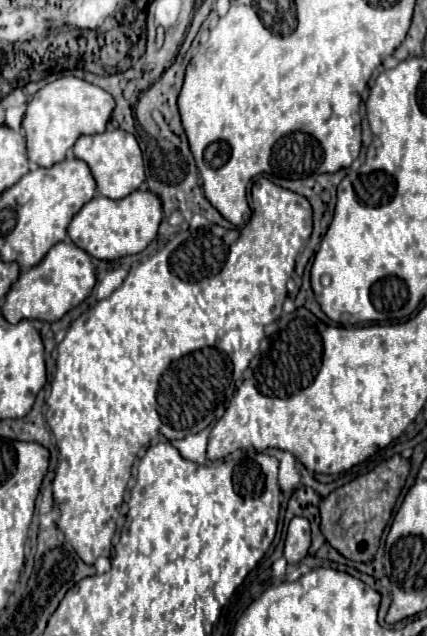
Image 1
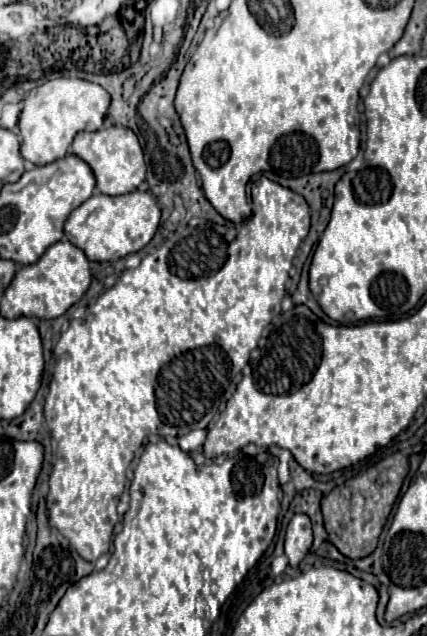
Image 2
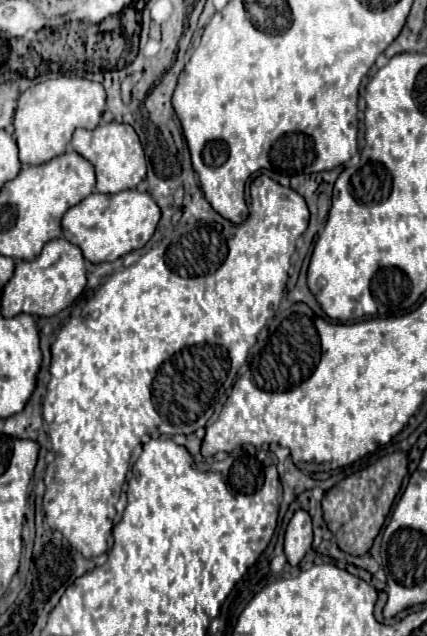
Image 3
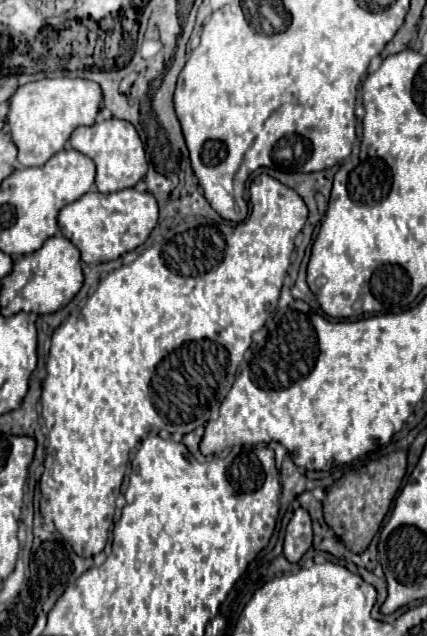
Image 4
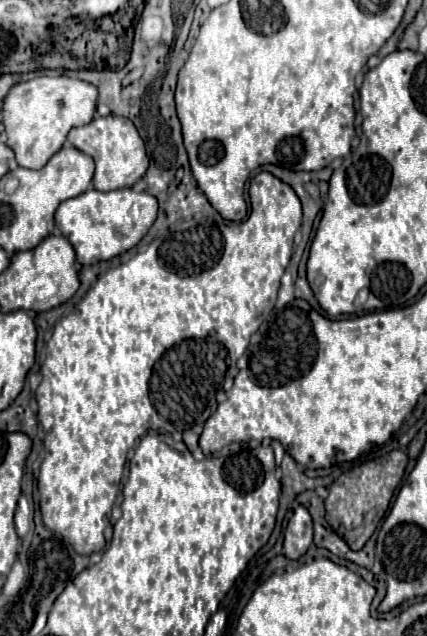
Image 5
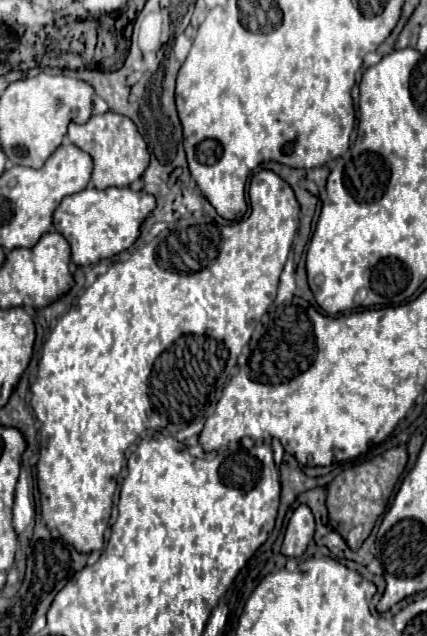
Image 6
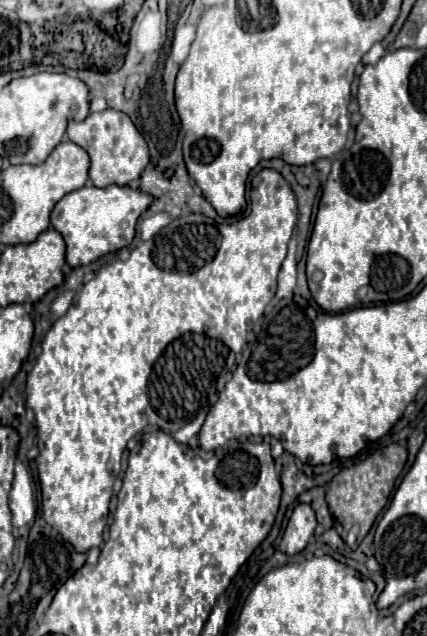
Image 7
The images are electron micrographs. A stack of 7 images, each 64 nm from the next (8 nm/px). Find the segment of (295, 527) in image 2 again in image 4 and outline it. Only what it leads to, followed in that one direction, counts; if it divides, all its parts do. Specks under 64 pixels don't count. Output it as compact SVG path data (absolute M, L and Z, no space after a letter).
M298 508L288 522L284 536L284 556L288 562L296 564L306 550L312 546L312 522L310 514L304 508Z

